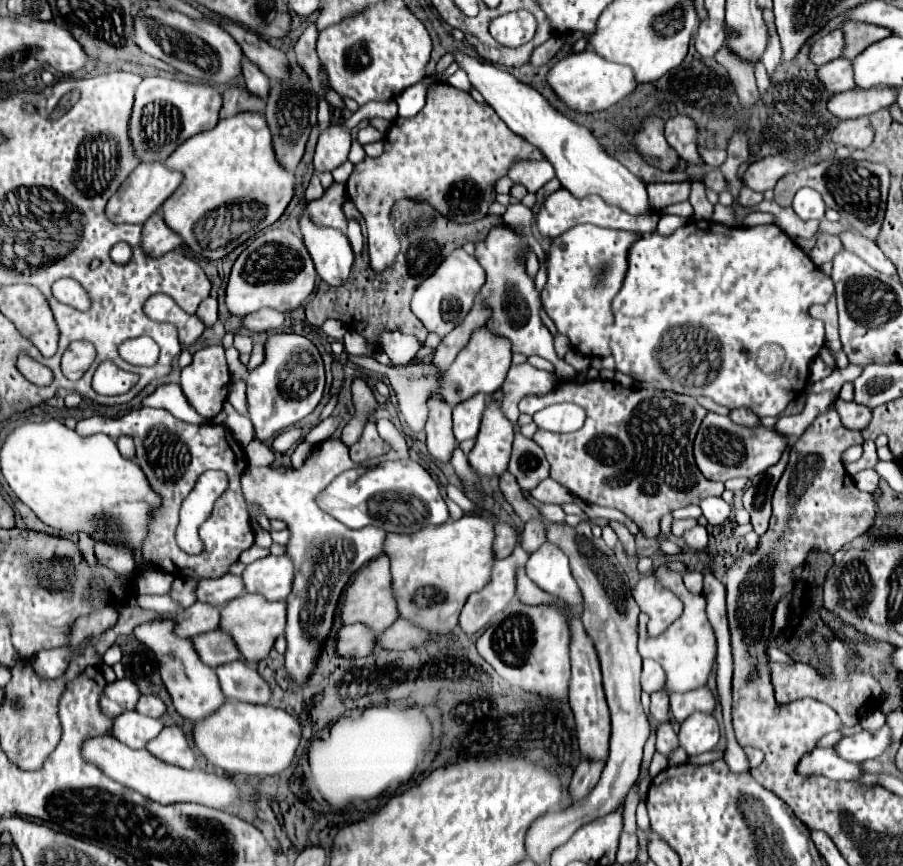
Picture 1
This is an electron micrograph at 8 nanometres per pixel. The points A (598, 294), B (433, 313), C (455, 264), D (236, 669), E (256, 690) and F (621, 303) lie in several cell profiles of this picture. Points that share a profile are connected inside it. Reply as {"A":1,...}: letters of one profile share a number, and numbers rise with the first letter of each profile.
{"A":1,"B":2,"C":2,"D":3,"E":3,"F":4}

